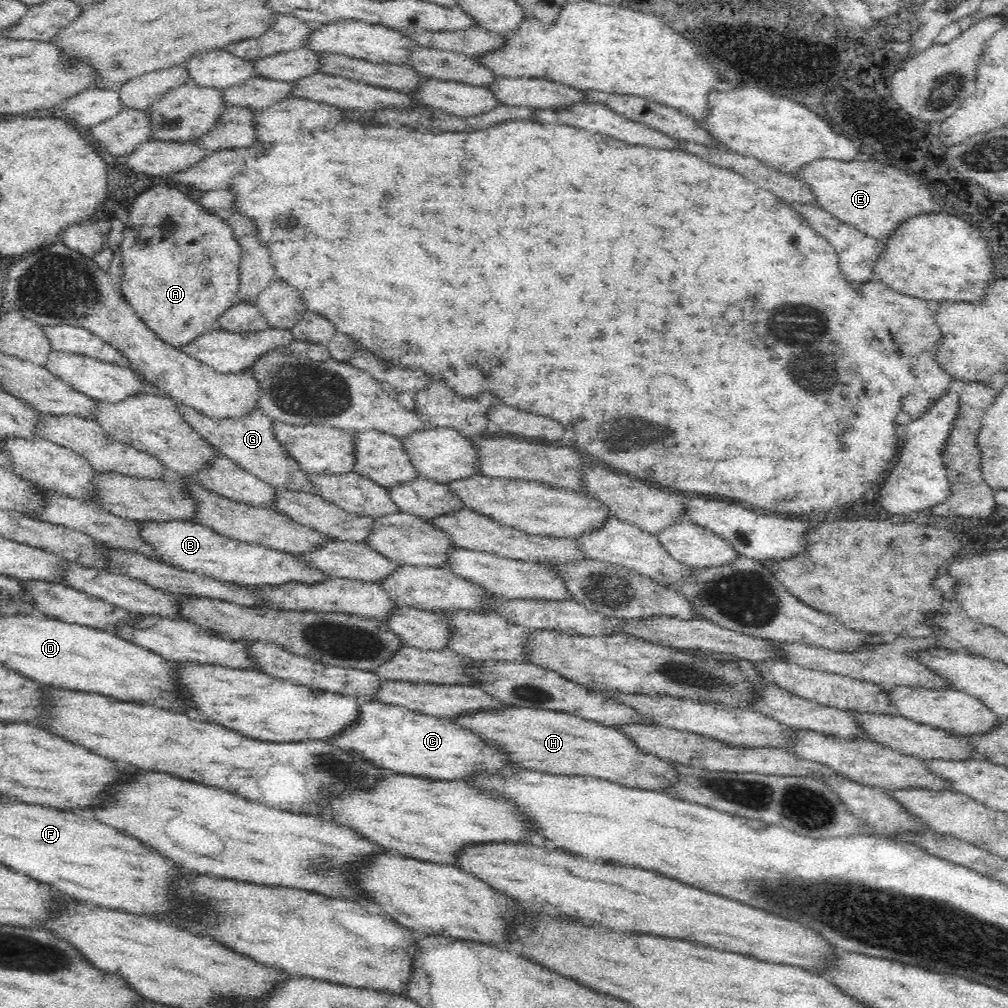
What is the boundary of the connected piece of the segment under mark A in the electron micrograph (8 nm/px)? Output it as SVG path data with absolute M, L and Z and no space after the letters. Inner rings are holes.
M162 184L158 188L152 188L144 194L140 194L134 202L132 202L132 210L130 216L124 222L124 238L122 240L121 249L124 254L124 274L121 276L119 285L120 293L123 299L134 309L134 312L140 317L140 320L159 338L167 341L168 344L176 348L183 348L186 344L194 342L198 336L205 335L206 332L211 332L216 328L217 320L231 308L237 301L237 292L239 291L239 266L241 262L241 250L238 241L235 239L230 226L222 224L218 218L210 216L204 212L204 208L198 206L195 195L182 194L177 187L168 184Z

